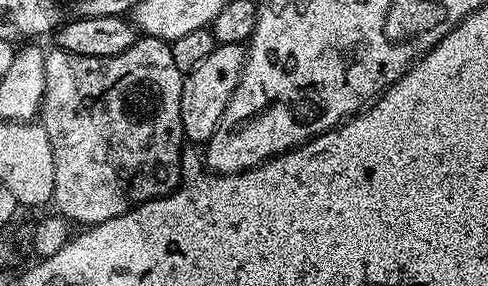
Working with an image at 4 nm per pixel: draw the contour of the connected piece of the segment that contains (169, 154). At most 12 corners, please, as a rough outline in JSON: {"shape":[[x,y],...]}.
{"shape":[[166,41],[45,53],[56,215],[119,218],[182,183]]}

